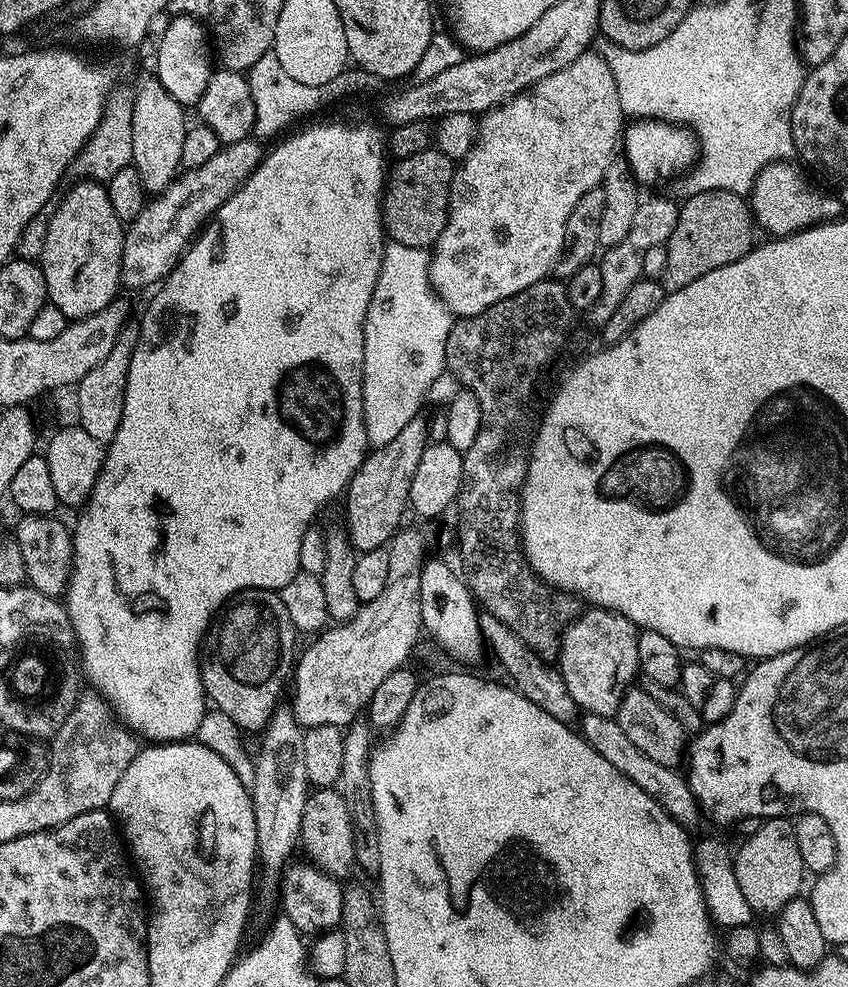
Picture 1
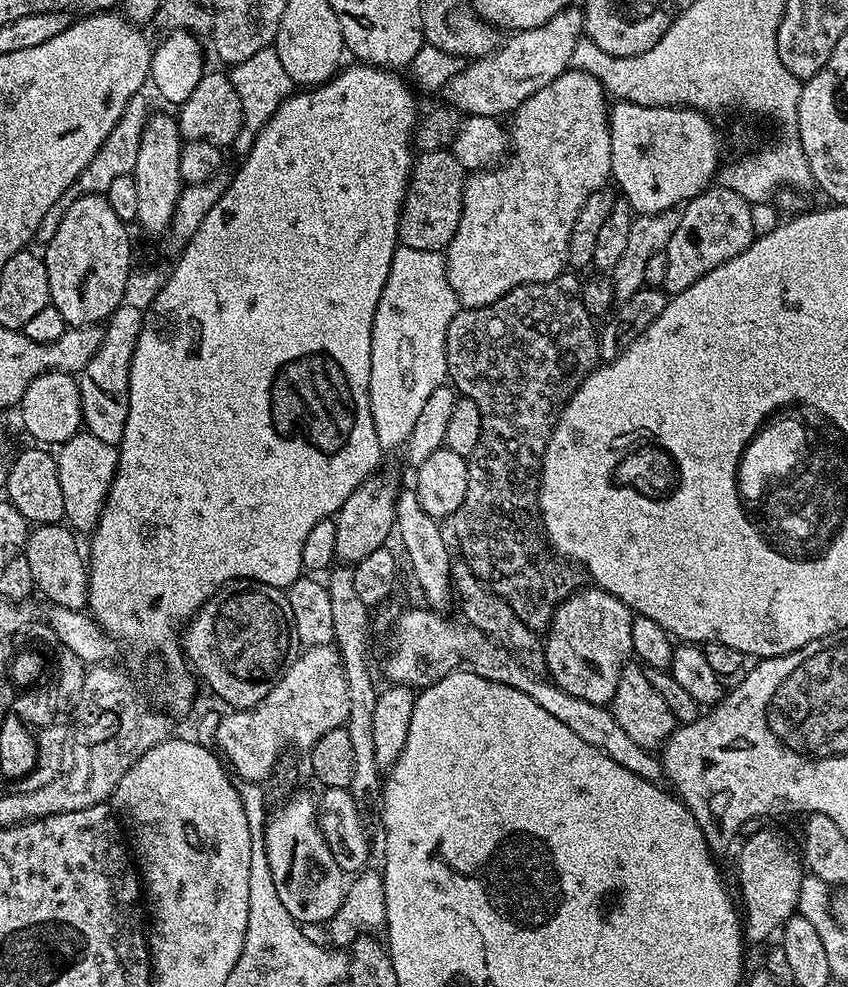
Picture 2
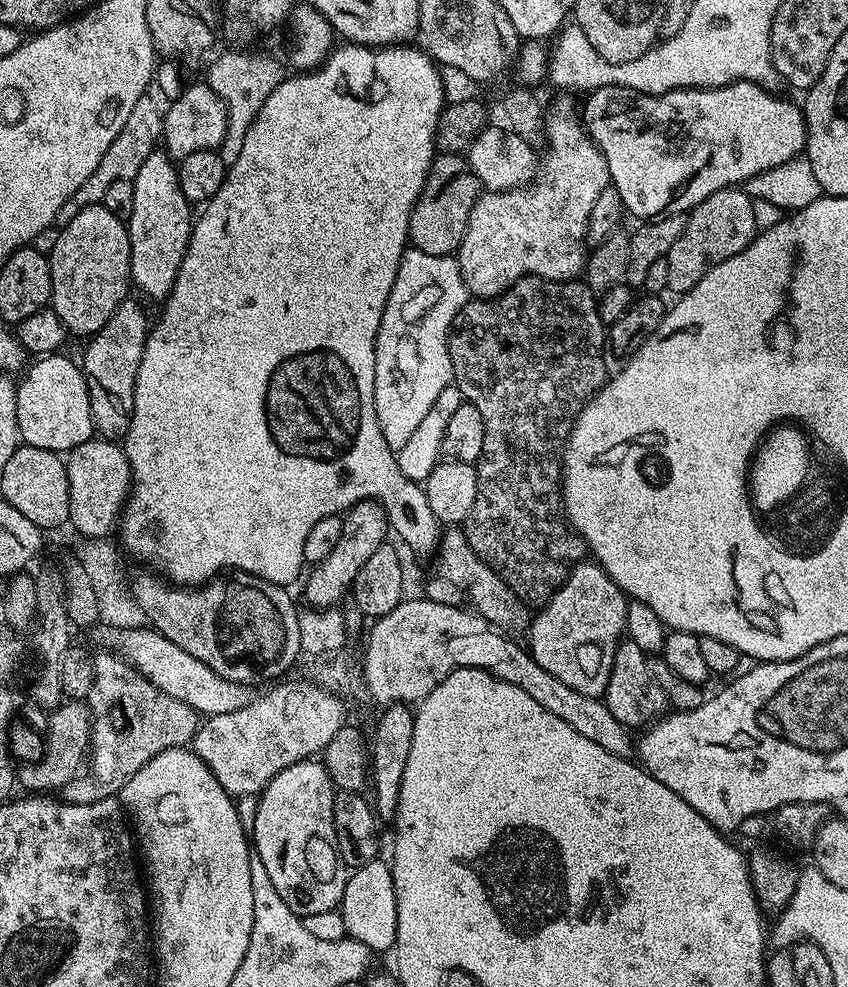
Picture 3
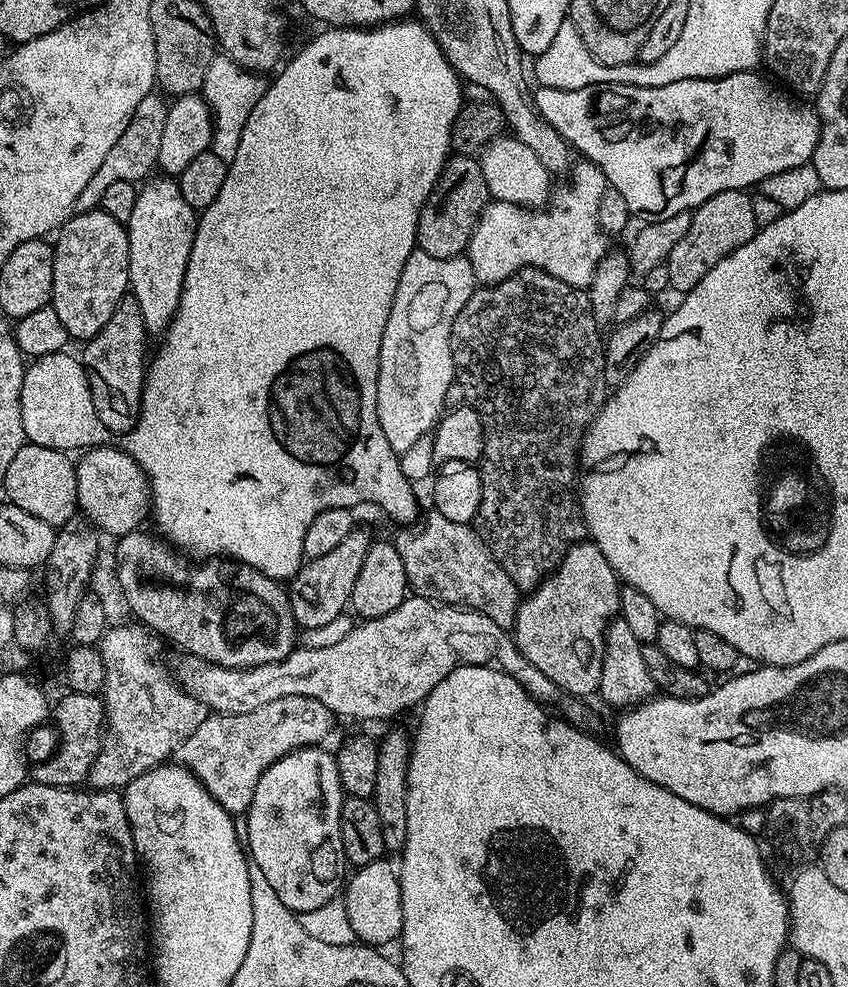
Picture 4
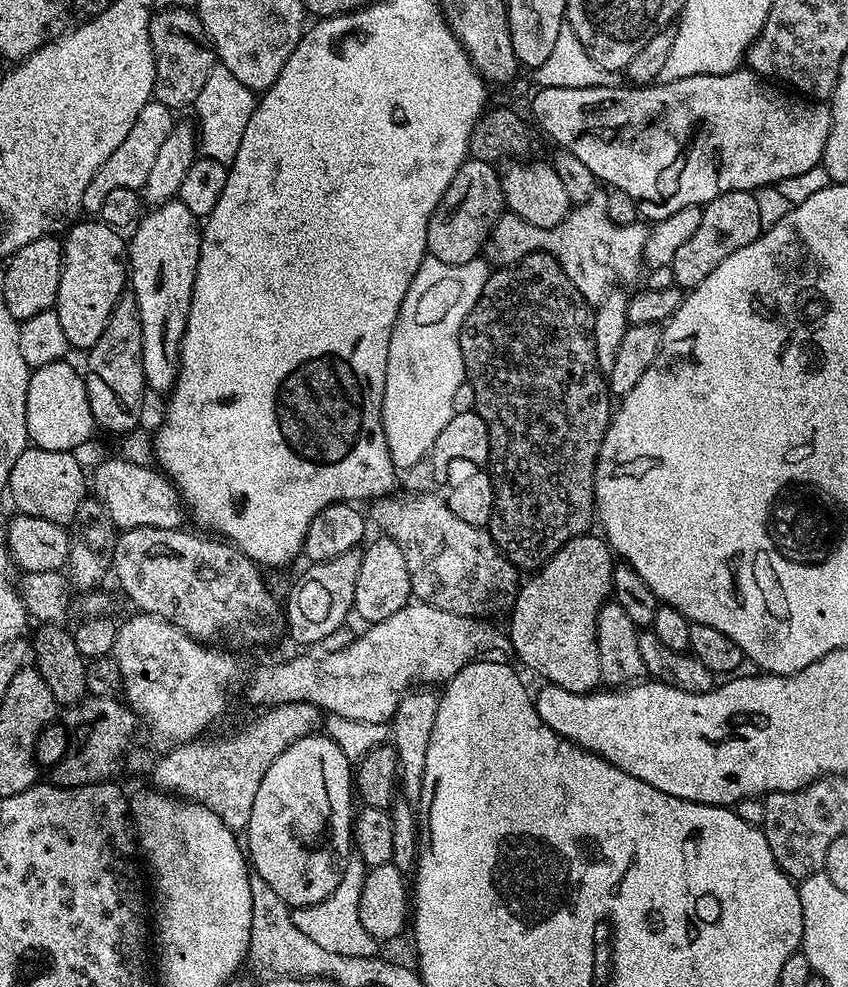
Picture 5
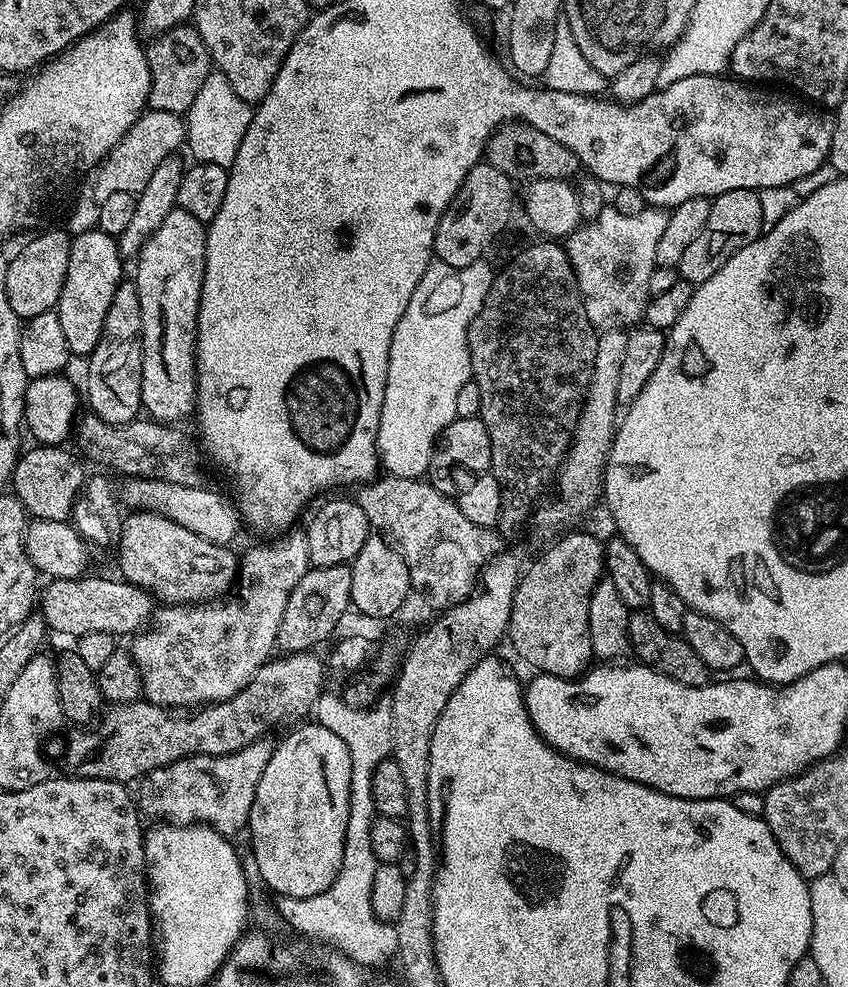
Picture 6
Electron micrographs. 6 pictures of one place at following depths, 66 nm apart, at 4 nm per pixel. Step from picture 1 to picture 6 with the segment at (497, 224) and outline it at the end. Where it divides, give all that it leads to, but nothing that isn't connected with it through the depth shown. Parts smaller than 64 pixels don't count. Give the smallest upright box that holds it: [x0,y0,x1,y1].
[566,206,668,329]

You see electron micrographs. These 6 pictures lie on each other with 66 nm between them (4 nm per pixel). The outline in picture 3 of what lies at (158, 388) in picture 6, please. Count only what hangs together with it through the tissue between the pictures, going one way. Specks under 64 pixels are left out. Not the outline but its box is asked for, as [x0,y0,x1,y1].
[126,150,194,302]

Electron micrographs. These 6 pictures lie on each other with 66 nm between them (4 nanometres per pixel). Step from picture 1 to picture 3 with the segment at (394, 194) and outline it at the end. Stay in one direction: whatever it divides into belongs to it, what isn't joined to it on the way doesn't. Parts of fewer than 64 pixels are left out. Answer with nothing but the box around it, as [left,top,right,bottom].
[408,155,481,256]

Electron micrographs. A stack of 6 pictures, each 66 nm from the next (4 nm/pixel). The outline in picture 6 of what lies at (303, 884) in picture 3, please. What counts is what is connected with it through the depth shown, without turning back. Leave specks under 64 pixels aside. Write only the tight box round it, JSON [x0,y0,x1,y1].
[247,722,350,898]

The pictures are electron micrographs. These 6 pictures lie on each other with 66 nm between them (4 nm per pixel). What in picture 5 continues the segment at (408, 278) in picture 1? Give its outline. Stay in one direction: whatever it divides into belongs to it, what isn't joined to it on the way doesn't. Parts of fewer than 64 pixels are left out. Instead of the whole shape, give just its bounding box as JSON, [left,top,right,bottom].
[382,255,490,470]

